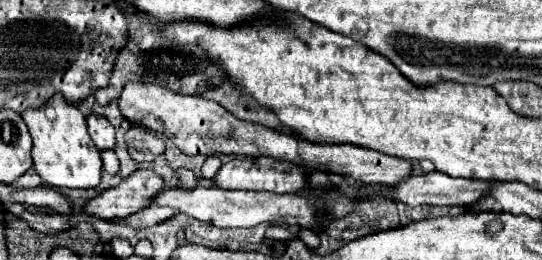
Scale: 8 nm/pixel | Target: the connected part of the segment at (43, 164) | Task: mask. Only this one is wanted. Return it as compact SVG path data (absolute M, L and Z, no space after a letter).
M56 93L40 109L26 109L22 113L22 119L26 121L32 135L34 171L42 177L46 185L86 189L96 187L100 183L100 151L96 149L96 145L92 145L92 139L86 129L86 117L74 103L68 103L64 95Z

